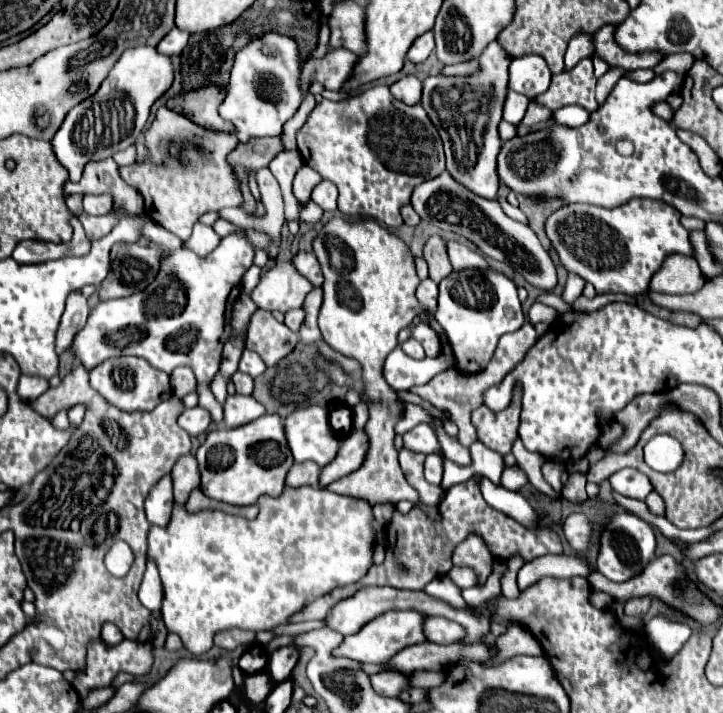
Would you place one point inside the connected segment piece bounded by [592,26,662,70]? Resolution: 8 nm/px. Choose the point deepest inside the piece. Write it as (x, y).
(604, 45)

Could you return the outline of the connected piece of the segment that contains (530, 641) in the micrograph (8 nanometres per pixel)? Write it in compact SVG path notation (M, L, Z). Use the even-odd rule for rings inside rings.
M510 626L508 632L504 636L500 636L496 640L498 644L498 656L487 660L484 665L491 666L499 664L502 660L508 660L516 654L530 654L530 656L544 656L544 652L540 650L540 644L532 638L532 634L528 634L528 630L524 630L522 626Z

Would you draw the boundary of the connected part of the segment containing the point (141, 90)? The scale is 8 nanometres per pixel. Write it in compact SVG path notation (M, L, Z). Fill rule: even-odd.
M136 46L128 48L120 56L108 78L102 82L100 90L68 112L68 118L52 140L56 160L68 170L72 182L80 180L88 162L112 158L112 154L126 150L138 140L150 116L152 104L172 86L172 80L172 62L168 56L158 54L156 48Z

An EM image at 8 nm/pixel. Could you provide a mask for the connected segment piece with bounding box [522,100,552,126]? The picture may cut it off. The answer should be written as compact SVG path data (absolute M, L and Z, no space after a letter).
M530 100L530 104L528 104L528 110L526 110L526 116L524 116L522 124L532 126L532 124L538 124L538 122L542 122L542 120L548 120L550 116L552 116L552 112L550 112L546 106L540 106L538 102Z

